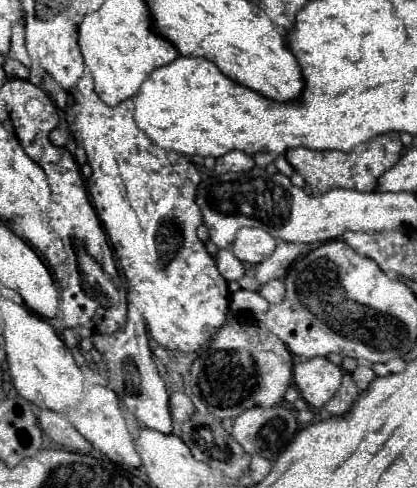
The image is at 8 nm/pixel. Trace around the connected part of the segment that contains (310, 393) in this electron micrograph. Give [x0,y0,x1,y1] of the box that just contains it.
[293,357,343,409]

